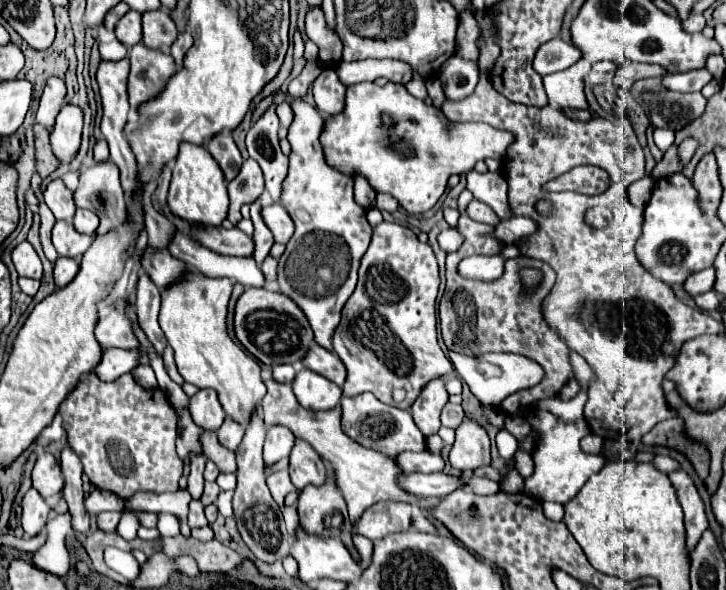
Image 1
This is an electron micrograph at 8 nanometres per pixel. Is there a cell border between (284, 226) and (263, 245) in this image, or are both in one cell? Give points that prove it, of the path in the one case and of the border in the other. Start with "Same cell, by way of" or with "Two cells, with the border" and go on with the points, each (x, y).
Two cells, with the border (262, 207), (261, 216), (263, 217), (263, 220), (265, 221), (267, 228), (271, 230), (272, 235), (274, 236), (274, 243)

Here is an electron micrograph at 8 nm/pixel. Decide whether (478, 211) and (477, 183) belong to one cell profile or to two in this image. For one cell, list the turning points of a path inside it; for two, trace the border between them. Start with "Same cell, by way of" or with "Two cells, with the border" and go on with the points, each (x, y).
Two cells, with the border (475, 198), (481, 200), (481, 202), (484, 202), (485, 204), (488, 204), (495, 211), (495, 214), (499, 216), (501, 220)

